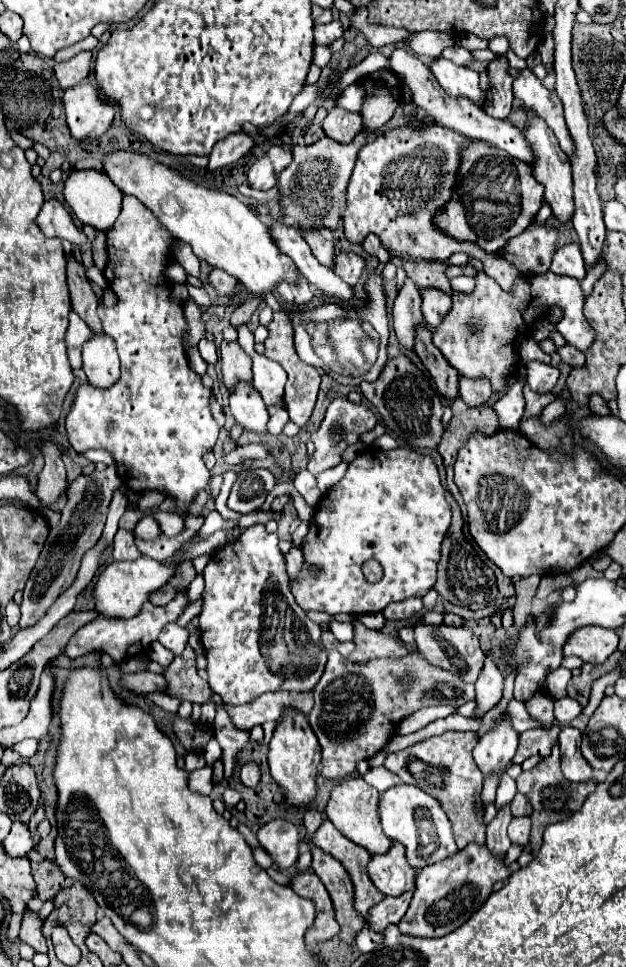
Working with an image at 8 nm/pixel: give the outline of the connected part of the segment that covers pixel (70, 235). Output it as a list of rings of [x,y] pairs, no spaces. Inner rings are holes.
[[[57,199],[45,201],[41,213],[39,213],[39,227],[47,237],[55,237],[55,239],[65,239],[69,241],[73,247],[81,249],[87,243],[87,235],[81,233],[69,211],[65,209],[63,203],[59,203]]]

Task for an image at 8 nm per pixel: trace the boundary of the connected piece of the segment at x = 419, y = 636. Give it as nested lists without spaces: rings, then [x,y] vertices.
[[[415,625],[415,641],[419,647],[419,653],[431,663],[441,669],[447,669],[451,673],[457,673],[457,677],[463,677],[467,683],[475,683],[485,661],[485,653],[479,647],[479,639],[473,635],[473,631],[465,627],[445,627],[445,625]]]

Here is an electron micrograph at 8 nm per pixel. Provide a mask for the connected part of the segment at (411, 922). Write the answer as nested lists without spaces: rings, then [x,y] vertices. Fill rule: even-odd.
[[[469,843],[455,855],[419,871],[411,905],[397,927],[405,935],[443,937],[461,927],[487,901],[495,881],[507,877],[509,869],[505,857],[495,857],[485,843]]]

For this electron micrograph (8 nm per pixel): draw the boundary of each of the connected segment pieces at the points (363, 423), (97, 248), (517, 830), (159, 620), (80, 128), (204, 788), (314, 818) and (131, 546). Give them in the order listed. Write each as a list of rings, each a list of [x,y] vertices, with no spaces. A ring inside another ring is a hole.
[[[347,397],[335,399],[329,405],[327,415],[325,415],[319,431],[315,431],[311,435],[311,441],[315,445],[315,451],[313,451],[313,455],[311,455],[311,459],[307,463],[307,471],[311,471],[313,475],[317,475],[317,473],[321,473],[325,469],[331,469],[331,467],[339,465],[341,463],[341,451],[345,451],[349,445],[357,443],[359,437],[363,433],[371,431],[375,425],[377,425],[377,417],[375,417],[375,413],[369,407],[365,407],[361,403],[359,405],[357,403],[351,403]]]
[[[97,231],[95,241],[92,243],[94,264],[97,268],[104,270],[107,267],[107,244],[105,233]]]
[[[513,817],[511,825],[509,825],[509,839],[513,843],[527,845],[529,829],[531,829],[531,819],[529,817]]]
[[[187,589],[179,591],[175,595],[175,599],[171,603],[167,603],[165,607],[155,607],[151,602],[147,602],[141,607],[141,611],[131,617],[131,619],[117,619],[117,617],[97,617],[95,621],[87,623],[83,629],[79,629],[71,641],[67,643],[67,655],[69,657],[81,657],[81,655],[87,655],[95,649],[103,649],[107,651],[117,663],[121,663],[125,657],[133,657],[133,655],[145,655],[149,645],[153,641],[157,641],[163,625],[171,623],[171,621],[177,621],[183,613],[183,609],[189,605],[189,599],[187,599]]]
[[[91,83],[69,87],[63,95],[63,105],[71,135],[79,141],[103,135],[115,117],[115,105],[111,105]]]
[[[205,765],[201,769],[195,769],[189,773],[189,787],[197,793],[209,795],[213,789],[213,779],[211,779],[211,765]]]
[[[305,809],[305,817],[303,819],[305,819],[305,827],[307,827],[309,835],[313,835],[315,829],[319,829],[319,825],[323,821],[323,817],[321,817],[321,813],[317,809]]]
[[[119,529],[117,535],[115,535],[115,547],[113,547],[113,559],[115,561],[131,561],[131,559],[137,559],[141,555],[141,551],[137,549],[135,545],[135,537],[125,531],[125,529]]]

